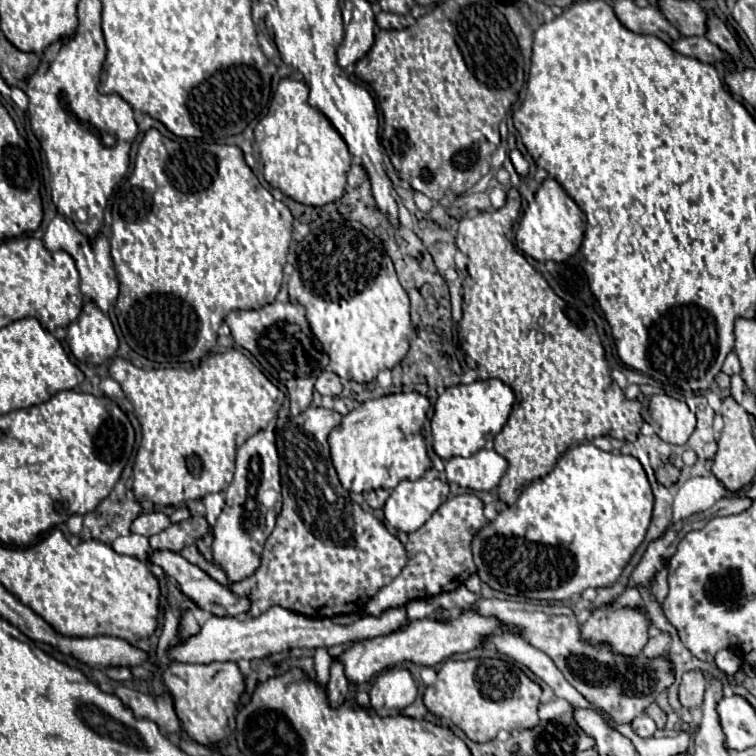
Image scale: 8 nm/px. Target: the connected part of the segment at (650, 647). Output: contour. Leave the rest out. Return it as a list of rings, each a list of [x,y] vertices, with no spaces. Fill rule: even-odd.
[[[660,632],[658,636],[650,638],[650,642],[644,646],[644,656],[648,656],[648,658],[656,658],[656,656],[660,656],[662,652],[666,652],[666,650],[668,650],[670,642],[672,642],[670,634]]]

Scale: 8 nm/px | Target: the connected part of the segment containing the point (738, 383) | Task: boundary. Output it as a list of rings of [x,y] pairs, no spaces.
[[[736,374],[736,376],[732,376],[732,386],[730,386],[730,394],[732,394],[732,398],[740,404],[742,402],[742,398],[744,398],[744,392],[746,392],[746,384],[744,384],[744,380]]]

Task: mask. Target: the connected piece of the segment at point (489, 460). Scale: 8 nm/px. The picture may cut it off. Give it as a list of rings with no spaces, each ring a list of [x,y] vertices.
[[[484,448],[468,458],[450,458],[446,478],[466,490],[494,490],[506,468],[508,462],[496,450]]]

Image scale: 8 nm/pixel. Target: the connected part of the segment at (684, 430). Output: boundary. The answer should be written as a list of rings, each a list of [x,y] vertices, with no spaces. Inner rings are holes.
[[[658,394],[658,396],[650,398],[650,414],[654,420],[656,434],[668,444],[686,444],[696,428],[696,416],[688,410],[686,402],[680,402],[676,398],[666,396],[666,394]]]

